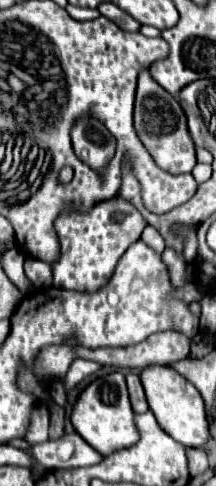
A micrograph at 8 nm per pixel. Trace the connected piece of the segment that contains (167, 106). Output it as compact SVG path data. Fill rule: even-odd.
M142 68L138 76L134 126L140 140L144 142L144 146L148 148L148 152L152 154L152 158L158 162L162 170L170 174L192 172L192 168L196 166L196 146L190 140L190 132L186 128L186 114L176 102L176 98L172 98L172 94L168 94L160 84L156 84L148 68ZM150 112L154 112L154 118L150 118Z

